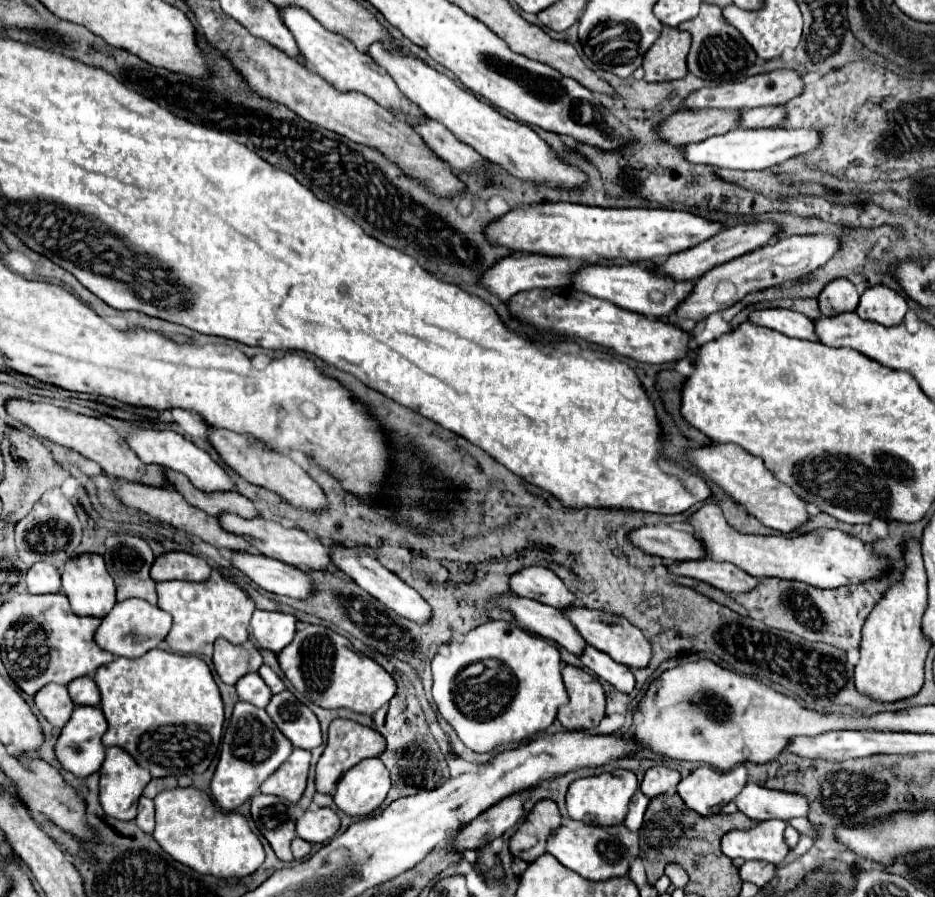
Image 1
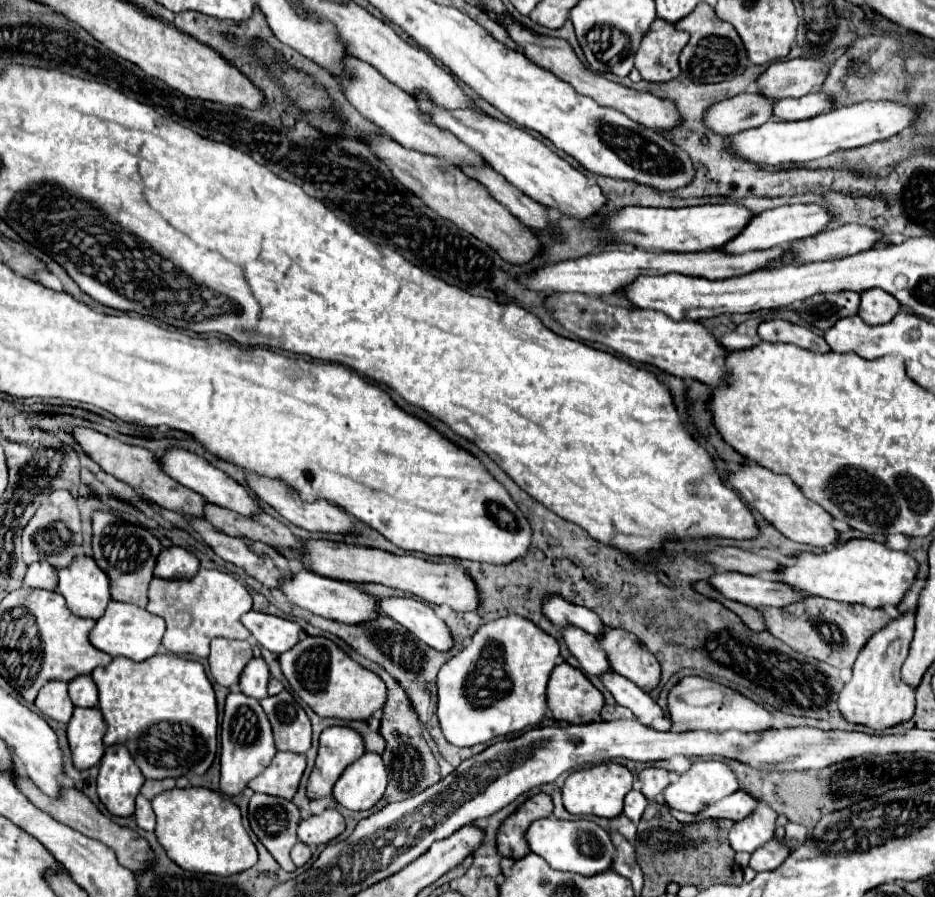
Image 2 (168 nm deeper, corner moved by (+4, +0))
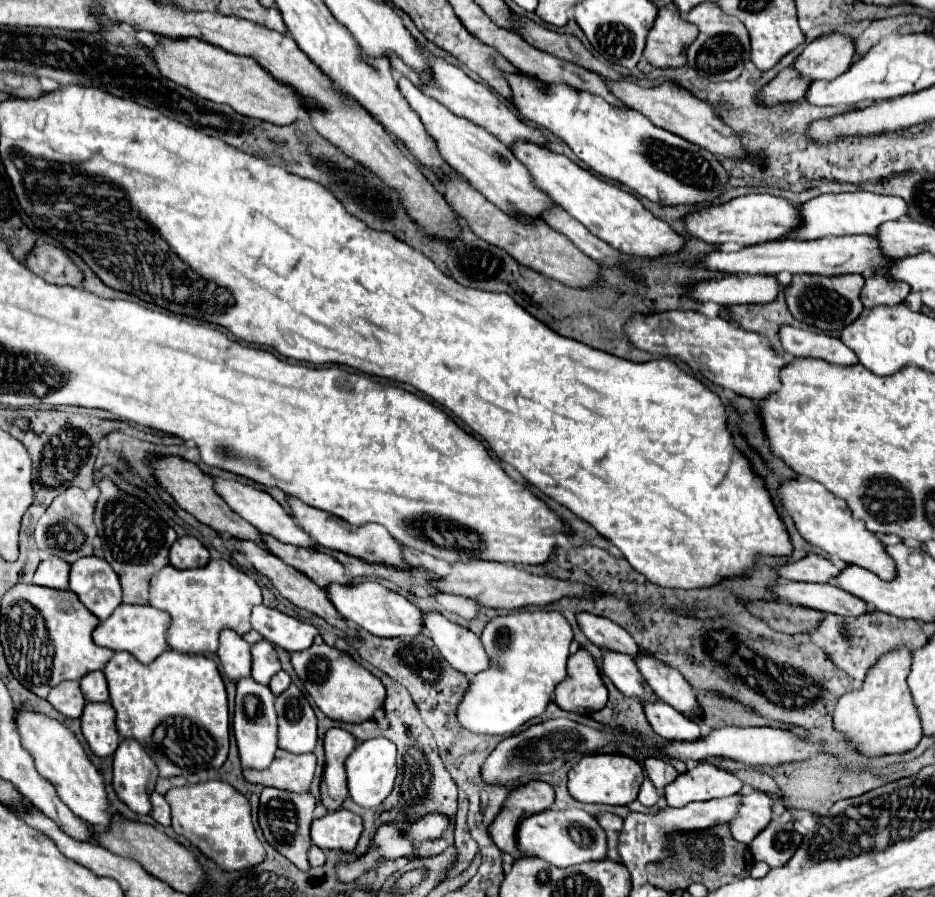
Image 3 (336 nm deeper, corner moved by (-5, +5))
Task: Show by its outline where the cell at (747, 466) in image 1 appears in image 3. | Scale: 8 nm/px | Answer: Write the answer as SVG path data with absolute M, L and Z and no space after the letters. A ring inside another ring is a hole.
M797 476L793 480L781 482L777 494L779 494L779 502L781 502L783 510L793 518L795 528L809 544L823 548L825 552L841 558L847 564L857 564L857 566L869 568L883 580L891 580L895 576L895 564L885 554L883 544L865 528L865 524L861 520L855 520L851 516L851 512L843 500L831 496L829 490L825 490L819 482L805 478L805 476Z

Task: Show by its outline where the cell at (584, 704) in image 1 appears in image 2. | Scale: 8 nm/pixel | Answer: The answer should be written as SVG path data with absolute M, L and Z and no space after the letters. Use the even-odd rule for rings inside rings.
M564 661L550 675L546 703L556 721L576 725L590 723L600 713L604 697L580 669Z

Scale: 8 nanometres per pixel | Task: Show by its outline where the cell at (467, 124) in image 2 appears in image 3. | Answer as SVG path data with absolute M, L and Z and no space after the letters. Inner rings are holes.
M517 140L509 146L515 158L529 170L533 184L545 192L555 204L563 206L573 218L577 218L589 232L615 246L625 254L637 256L659 256L667 252L677 252L683 246L683 238L675 234L665 222L657 220L649 210L643 208L639 198L621 190L613 182L605 182L591 174L589 170L577 166L567 156L551 152L547 146L539 146L527 140Z

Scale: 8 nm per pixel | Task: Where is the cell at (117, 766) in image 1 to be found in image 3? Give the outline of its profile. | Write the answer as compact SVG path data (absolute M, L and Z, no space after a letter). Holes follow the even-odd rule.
M123 740L113 756L113 788L117 798L127 804L135 814L149 814L149 796L155 790L155 780L157 766L149 758L149 754L141 748L141 744L137 744L137 740Z

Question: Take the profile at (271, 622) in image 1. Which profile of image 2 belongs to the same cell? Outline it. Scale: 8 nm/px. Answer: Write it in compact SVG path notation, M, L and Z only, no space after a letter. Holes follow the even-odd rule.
M248 611L246 615L242 615L242 623L262 647L276 655L290 651L298 643L300 625L294 621L286 621L258 611Z

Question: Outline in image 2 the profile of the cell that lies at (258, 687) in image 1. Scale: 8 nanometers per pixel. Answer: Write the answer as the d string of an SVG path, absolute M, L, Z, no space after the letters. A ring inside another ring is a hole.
M254 657L242 671L240 677L240 691L254 699L264 699L266 687L270 681L270 669L262 657Z

